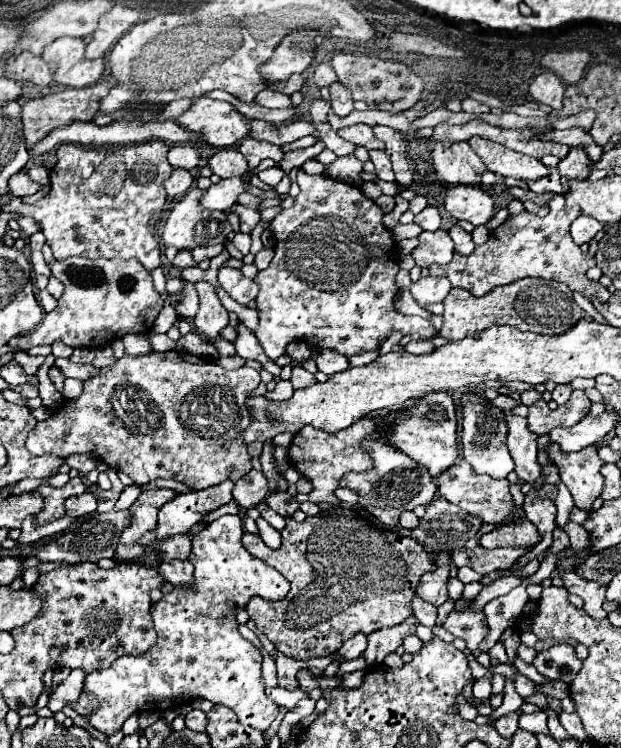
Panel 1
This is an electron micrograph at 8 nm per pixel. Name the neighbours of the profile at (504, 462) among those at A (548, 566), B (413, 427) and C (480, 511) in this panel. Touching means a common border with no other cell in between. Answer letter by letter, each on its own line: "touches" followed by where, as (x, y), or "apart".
A: apart
B: touches (458, 449)
C: touches (480, 473)

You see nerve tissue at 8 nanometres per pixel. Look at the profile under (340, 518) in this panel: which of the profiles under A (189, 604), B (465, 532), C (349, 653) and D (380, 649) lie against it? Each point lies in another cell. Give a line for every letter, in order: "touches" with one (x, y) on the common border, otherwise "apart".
A: touches (260, 558)
B: touches (422, 544)
C: touches (348, 639)
D: touches (391, 625)

